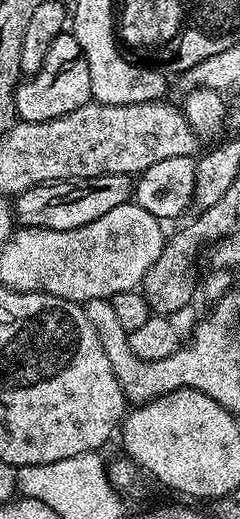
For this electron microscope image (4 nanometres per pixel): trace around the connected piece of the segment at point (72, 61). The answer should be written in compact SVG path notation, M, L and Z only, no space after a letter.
M65 30L54 38L46 62L38 74L21 79L16 86L16 114L23 123L50 122L62 118L92 100L90 90L90 66L86 66L86 54L78 46L78 38Z

